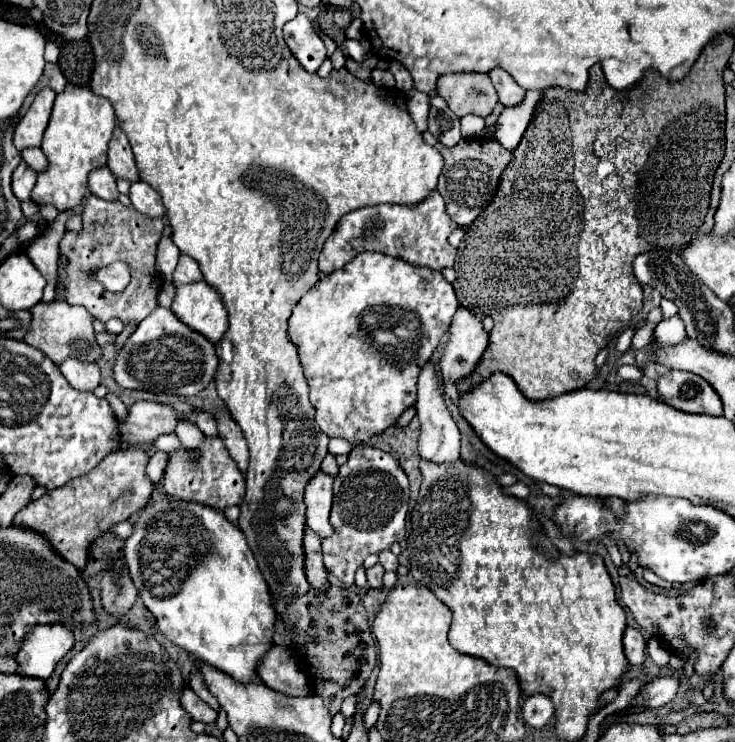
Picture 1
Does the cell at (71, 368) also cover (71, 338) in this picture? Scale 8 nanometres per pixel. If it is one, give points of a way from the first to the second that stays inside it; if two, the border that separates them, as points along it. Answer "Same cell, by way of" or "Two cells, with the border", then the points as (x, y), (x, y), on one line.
Two cells, with the border (58, 365), (62, 363), (63, 360), (66, 360), (70, 357), (97, 363)

